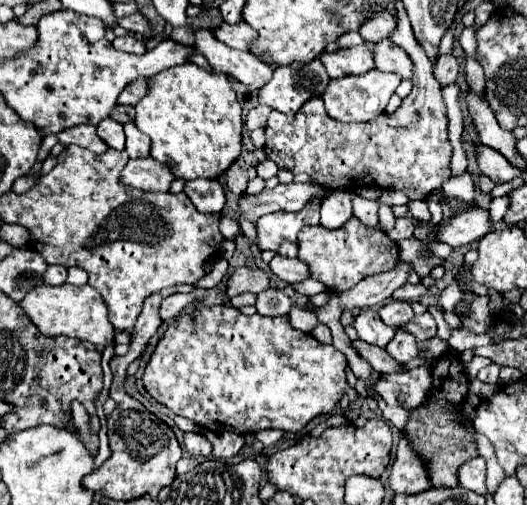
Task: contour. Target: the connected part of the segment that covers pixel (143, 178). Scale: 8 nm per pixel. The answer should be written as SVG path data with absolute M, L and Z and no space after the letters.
M145 157L145 159L131 159L123 173L119 175L119 183L125 187L141 189L141 191L167 191L171 181L175 177L171 175L169 167L163 167L163 163L155 163L155 159Z

